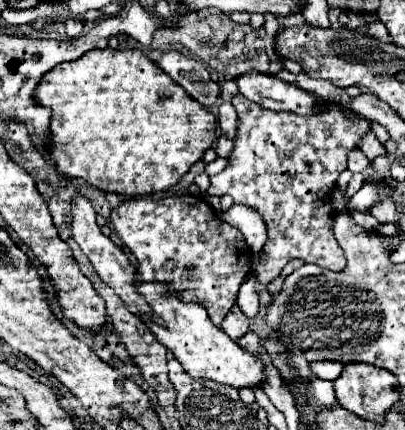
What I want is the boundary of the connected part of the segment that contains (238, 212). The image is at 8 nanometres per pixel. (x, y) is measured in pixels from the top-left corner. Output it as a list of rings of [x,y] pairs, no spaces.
[[[232,205],[228,211],[224,211],[222,219],[242,231],[246,245],[254,253],[262,251],[262,247],[268,239],[268,229],[266,229],[266,223],[260,219],[260,215],[256,215],[256,211],[252,211],[250,207],[244,207],[244,205]]]

